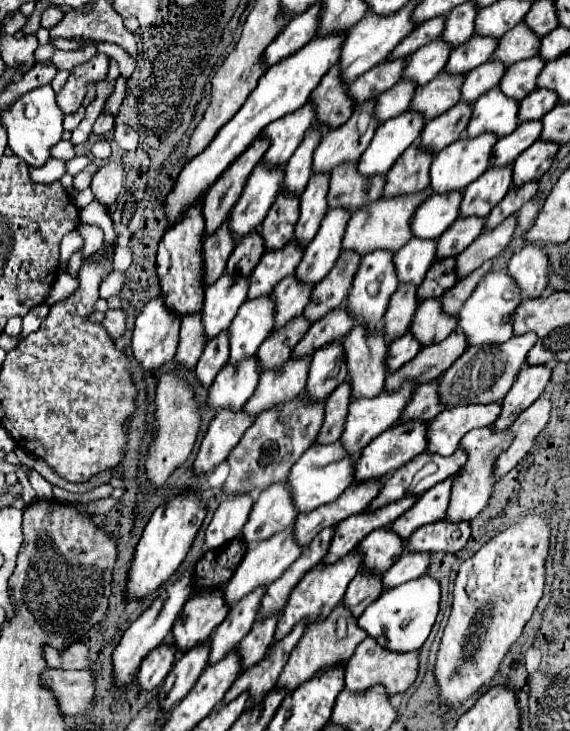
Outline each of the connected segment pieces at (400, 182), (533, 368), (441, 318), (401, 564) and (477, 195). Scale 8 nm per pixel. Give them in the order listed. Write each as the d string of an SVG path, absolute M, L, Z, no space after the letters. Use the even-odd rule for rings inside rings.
M417 143L407 147L387 173L387 185L383 197L409 195L427 189L427 185L431 183L429 179L431 159L433 153L421 149Z
M525 365L519 373L515 385L503 399L503 411L493 425L497 431L505 431L511 427L511 423L523 413L527 407L531 407L543 393L545 385L551 379L551 369L547 365Z
M431 297L421 301L413 325L411 325L411 333L419 339L421 345L431 345L431 343L439 343L445 337L449 337L453 331L457 329L457 317L455 315L447 315L441 309L441 299L439 297Z
M405 551L389 571L383 575L385 589L397 587L401 583L407 583L411 579L423 577L427 573L427 567L431 563L431 553L425 551Z
M513 165L489 167L463 193L461 217L469 217L469 215L487 217L489 211L507 195L511 187L511 177L513 177Z

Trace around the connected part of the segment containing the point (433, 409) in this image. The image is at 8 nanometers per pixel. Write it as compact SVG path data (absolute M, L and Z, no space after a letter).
M433 379L429 383L423 383L417 387L413 399L409 401L401 421L411 421L411 419L423 419L431 421L443 411L443 403L439 399L439 379Z

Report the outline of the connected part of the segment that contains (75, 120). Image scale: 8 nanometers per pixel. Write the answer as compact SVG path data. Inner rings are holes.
M79 107L79 111L67 115L67 117L63 119L63 129L65 129L65 131L73 131L73 129L81 123L83 115L85 115L85 107Z

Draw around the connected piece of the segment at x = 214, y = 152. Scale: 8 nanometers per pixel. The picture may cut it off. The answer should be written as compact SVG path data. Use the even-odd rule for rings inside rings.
M335 31L333 35L315 37L303 49L279 61L277 65L271 65L265 71L265 75L259 79L259 85L251 91L251 95L247 97L239 113L235 113L233 119L211 141L211 145L203 153L199 153L195 159L191 159L181 171L173 187L173 193L167 197L167 203L165 203L169 225L177 223L177 217L179 213L183 213L183 207L191 207L191 201L195 197L205 195L205 191L213 185L219 173L223 173L223 169L229 167L247 149L247 143L253 143L269 123L273 123L275 119L287 113L293 113L295 109L303 107L305 101L309 101L309 95L319 85L319 79L339 61L339 51L345 37L347 37L345 31Z

